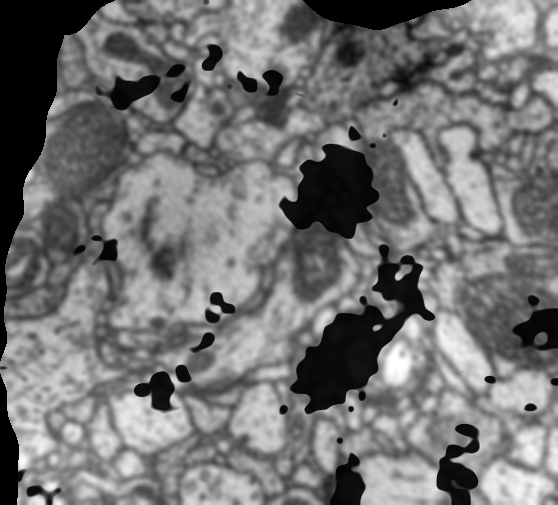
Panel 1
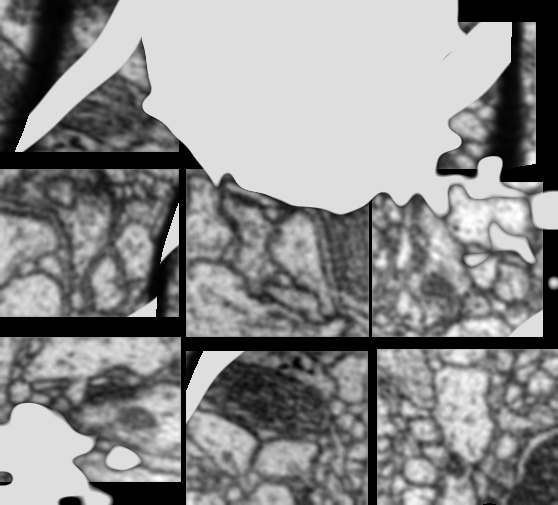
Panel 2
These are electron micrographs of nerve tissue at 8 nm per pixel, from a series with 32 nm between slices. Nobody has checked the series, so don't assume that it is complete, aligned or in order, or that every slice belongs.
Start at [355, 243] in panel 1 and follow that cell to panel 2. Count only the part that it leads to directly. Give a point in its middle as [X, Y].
[307, 304]

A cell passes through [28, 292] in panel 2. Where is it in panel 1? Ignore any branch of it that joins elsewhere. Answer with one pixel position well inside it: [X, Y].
[256, 420]

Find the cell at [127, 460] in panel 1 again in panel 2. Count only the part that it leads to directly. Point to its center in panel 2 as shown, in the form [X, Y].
[483, 268]

